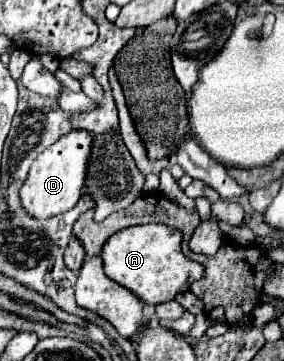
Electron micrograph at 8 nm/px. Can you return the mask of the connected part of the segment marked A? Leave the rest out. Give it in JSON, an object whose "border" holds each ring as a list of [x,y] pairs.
{"border":[[[142,224],[120,230],[102,248],[102,260],[108,278],[154,306],[172,300],[178,292],[186,292],[192,282],[204,276],[204,266],[184,256],[182,232],[164,224]]]}

